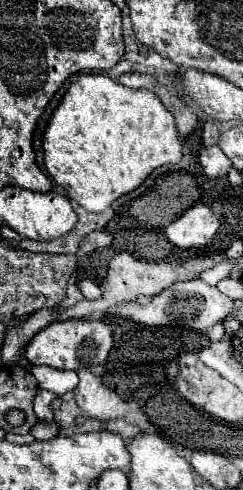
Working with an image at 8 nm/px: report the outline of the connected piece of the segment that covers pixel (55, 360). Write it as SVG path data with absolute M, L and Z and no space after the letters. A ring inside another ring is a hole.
M64 320L46 326L30 340L30 344L26 346L26 360L32 366L46 364L58 370L80 370L104 364L110 348L110 328L102 320Z

